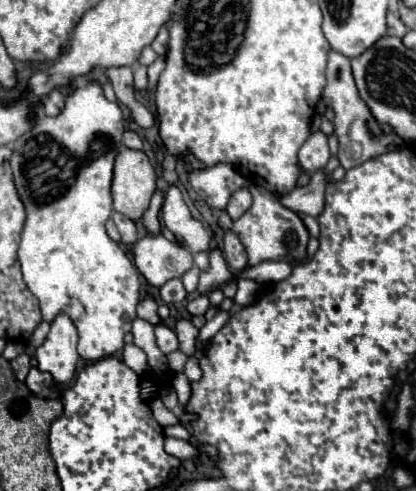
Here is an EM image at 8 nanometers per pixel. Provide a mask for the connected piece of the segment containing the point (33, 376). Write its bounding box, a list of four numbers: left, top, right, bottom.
[25,368,53,394]

